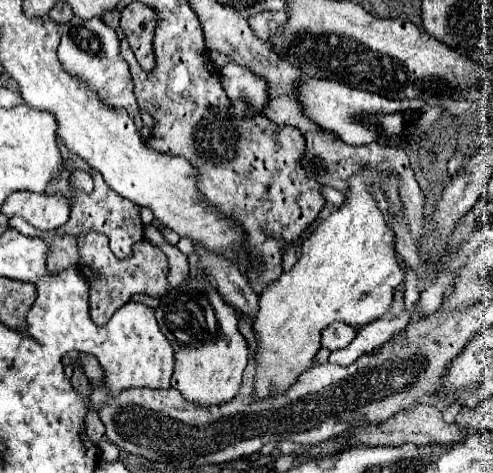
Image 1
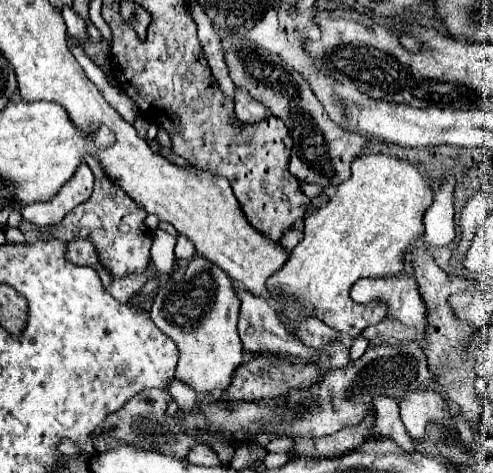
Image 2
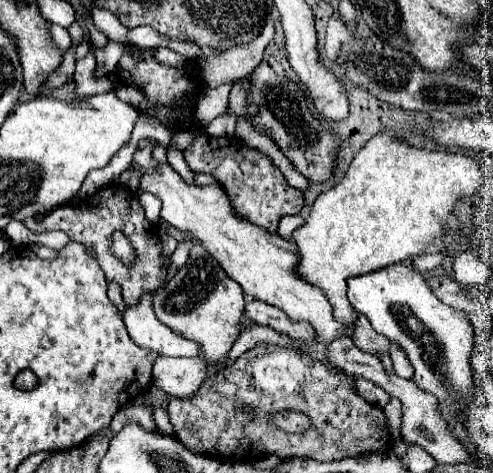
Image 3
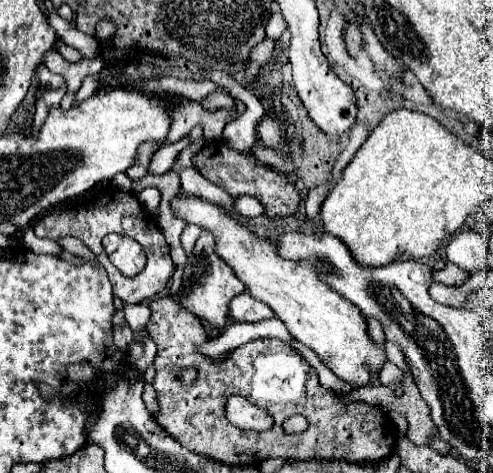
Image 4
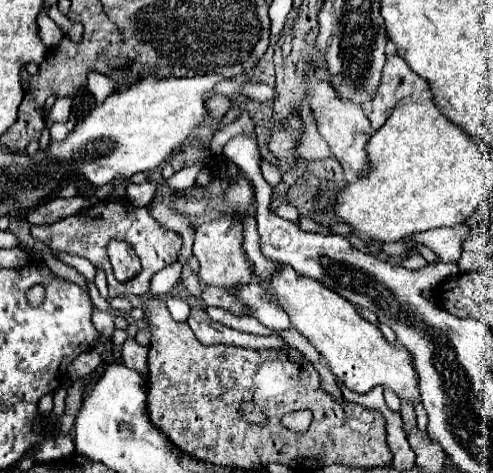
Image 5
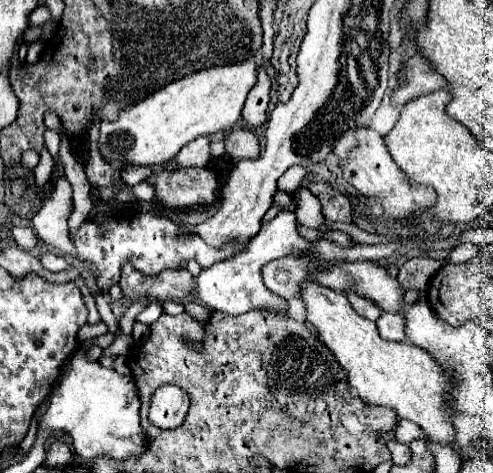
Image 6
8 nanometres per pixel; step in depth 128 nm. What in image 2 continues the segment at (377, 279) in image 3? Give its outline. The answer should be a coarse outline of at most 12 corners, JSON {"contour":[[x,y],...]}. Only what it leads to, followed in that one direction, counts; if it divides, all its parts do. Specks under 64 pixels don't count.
{"contour":[[362,278],[352,300],[384,300],[388,316],[426,330],[414,278]]}

